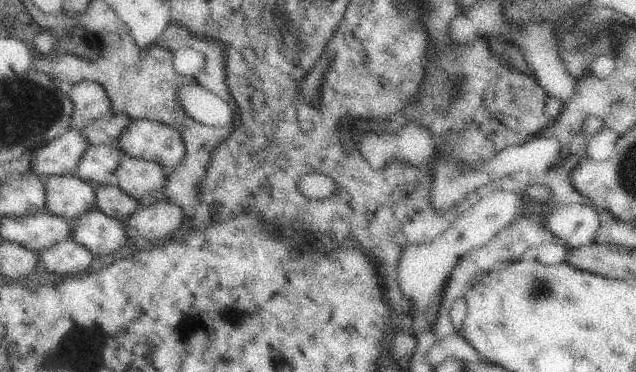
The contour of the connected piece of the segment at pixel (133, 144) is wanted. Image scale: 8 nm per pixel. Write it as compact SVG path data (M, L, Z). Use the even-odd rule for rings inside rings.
M131 120L116 141L116 147L130 157L158 162L167 171L176 167L186 155L180 132L152 120Z

